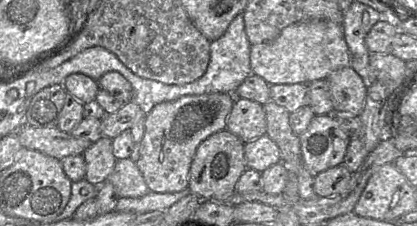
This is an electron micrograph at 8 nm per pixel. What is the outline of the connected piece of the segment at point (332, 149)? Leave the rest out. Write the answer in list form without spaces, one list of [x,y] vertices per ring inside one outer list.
[[[334,114],[315,115],[308,129],[299,137],[304,165],[313,176],[341,164],[351,140]]]

